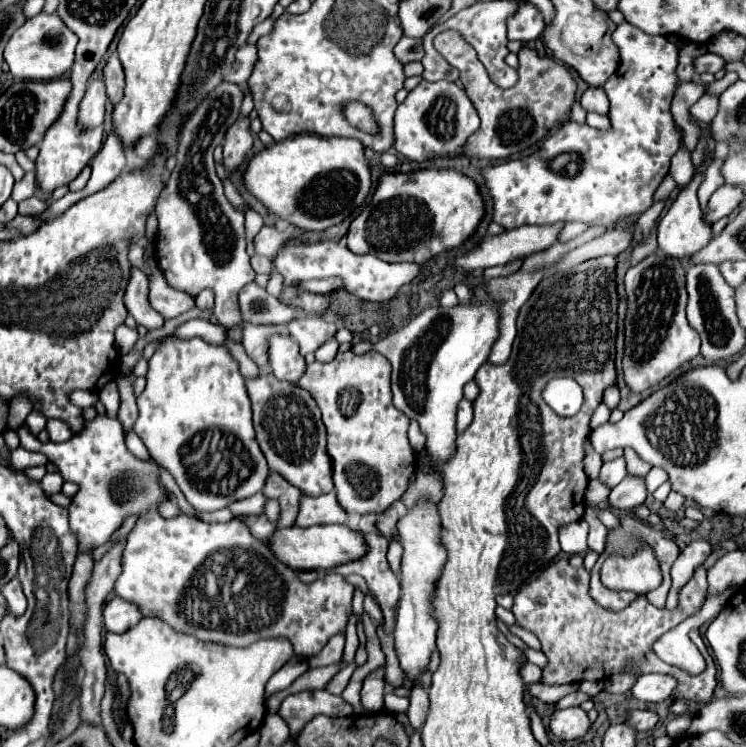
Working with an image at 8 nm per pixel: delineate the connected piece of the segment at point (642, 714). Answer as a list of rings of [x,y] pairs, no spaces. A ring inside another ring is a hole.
[[[649,709],[631,711],[627,715],[627,719],[629,719],[629,723],[633,723],[633,727],[637,731],[651,731],[659,723],[659,715],[655,711],[649,711]]]

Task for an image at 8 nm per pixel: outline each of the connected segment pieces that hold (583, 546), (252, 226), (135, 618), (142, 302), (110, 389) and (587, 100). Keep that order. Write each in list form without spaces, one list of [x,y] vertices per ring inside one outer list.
[[[579,519],[571,525],[561,527],[559,531],[559,541],[561,541],[561,549],[567,555],[585,555],[587,553],[587,533],[589,533],[589,525]]]
[[[245,205],[245,223],[247,223],[247,251],[249,251],[249,255],[253,255],[255,253],[255,247],[253,247],[253,239],[255,239],[255,235],[257,235],[257,231],[263,227],[263,219],[261,219],[261,215],[255,211],[255,209],[251,209],[249,205]]]
[[[113,597],[107,603],[103,617],[105,617],[105,629],[107,631],[121,633],[121,631],[127,631],[129,627],[135,627],[143,619],[143,613],[135,603],[125,601],[121,597]]]
[[[133,267],[131,279],[125,289],[125,307],[129,309],[129,313],[135,317],[135,321],[139,325],[143,325],[147,329],[157,329],[165,321],[161,319],[161,315],[157,315],[157,311],[153,311],[147,295],[149,295],[147,275],[139,267]]]
[[[115,381],[109,382],[99,391],[99,399],[106,408],[106,415],[111,418],[116,418],[120,405],[120,396]]]
[[[589,87],[581,95],[581,105],[587,111],[595,111],[595,113],[603,113],[603,115],[607,115],[607,111],[609,111],[609,101],[607,101],[607,95],[601,87]]]

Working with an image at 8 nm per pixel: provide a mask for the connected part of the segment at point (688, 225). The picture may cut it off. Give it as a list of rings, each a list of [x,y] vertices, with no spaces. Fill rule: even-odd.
[[[697,173],[691,183],[679,193],[679,197],[673,201],[673,205],[669,207],[669,211],[661,217],[661,223],[659,223],[659,229],[657,229],[657,247],[663,255],[667,257],[675,257],[675,259],[687,259],[691,257],[693,253],[697,253],[699,249],[703,249],[713,233],[711,233],[711,227],[703,221],[701,217],[701,211],[699,211],[699,201],[697,201],[697,187],[703,179],[703,173]]]

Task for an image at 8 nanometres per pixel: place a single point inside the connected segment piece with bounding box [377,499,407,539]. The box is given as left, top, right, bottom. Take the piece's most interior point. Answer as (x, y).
(386, 523)

